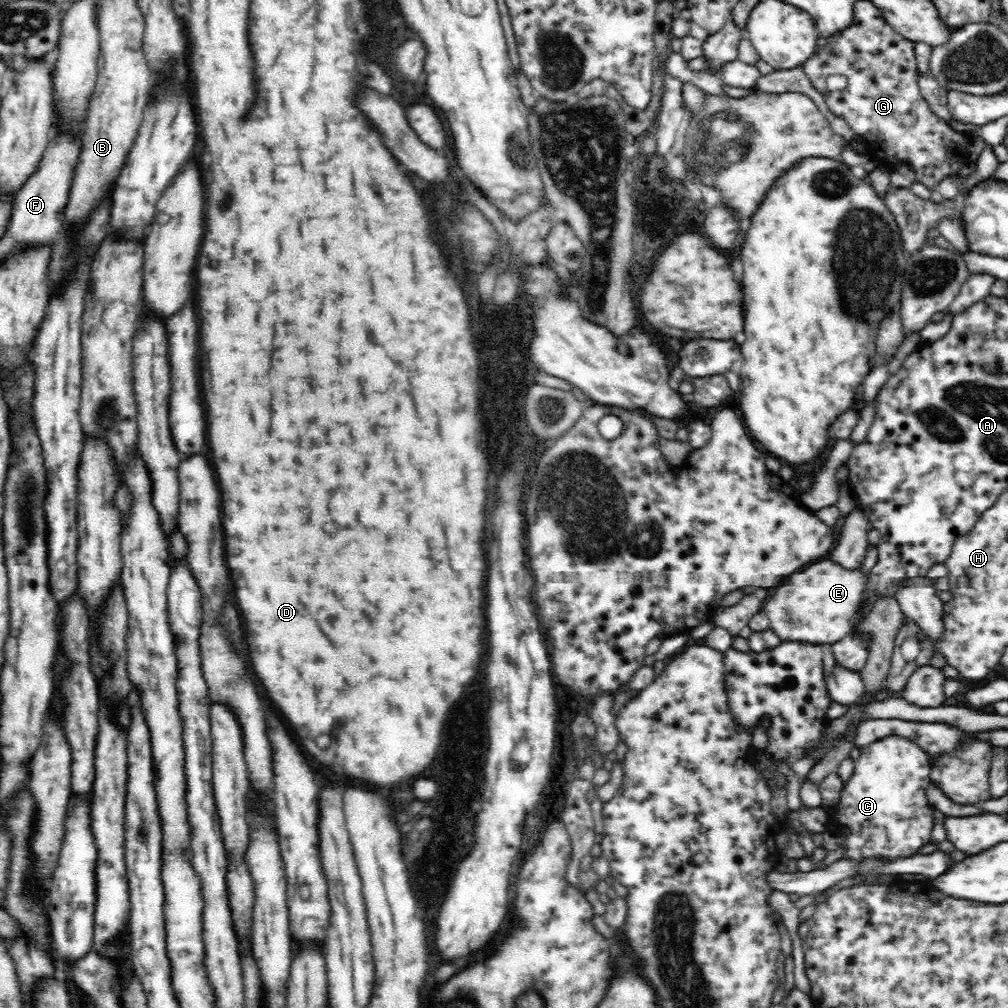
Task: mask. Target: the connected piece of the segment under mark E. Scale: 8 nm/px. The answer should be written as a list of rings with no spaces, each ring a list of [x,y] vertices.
[[[824,558],[814,562],[808,570],[788,576],[786,584],[778,585],[774,596],[766,599],[763,612],[768,614],[771,631],[783,643],[803,641],[806,644],[832,645],[850,633],[850,618],[854,616],[862,594],[864,578],[860,572],[846,572],[843,565]]]

